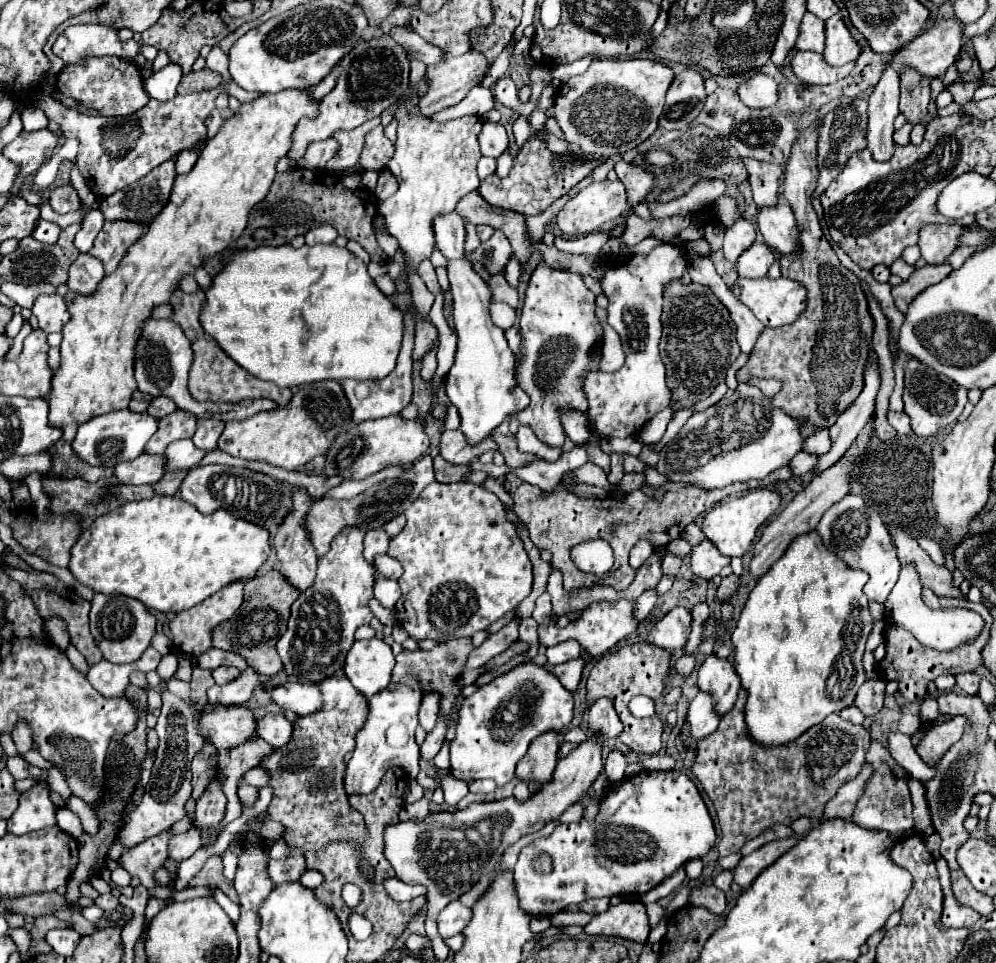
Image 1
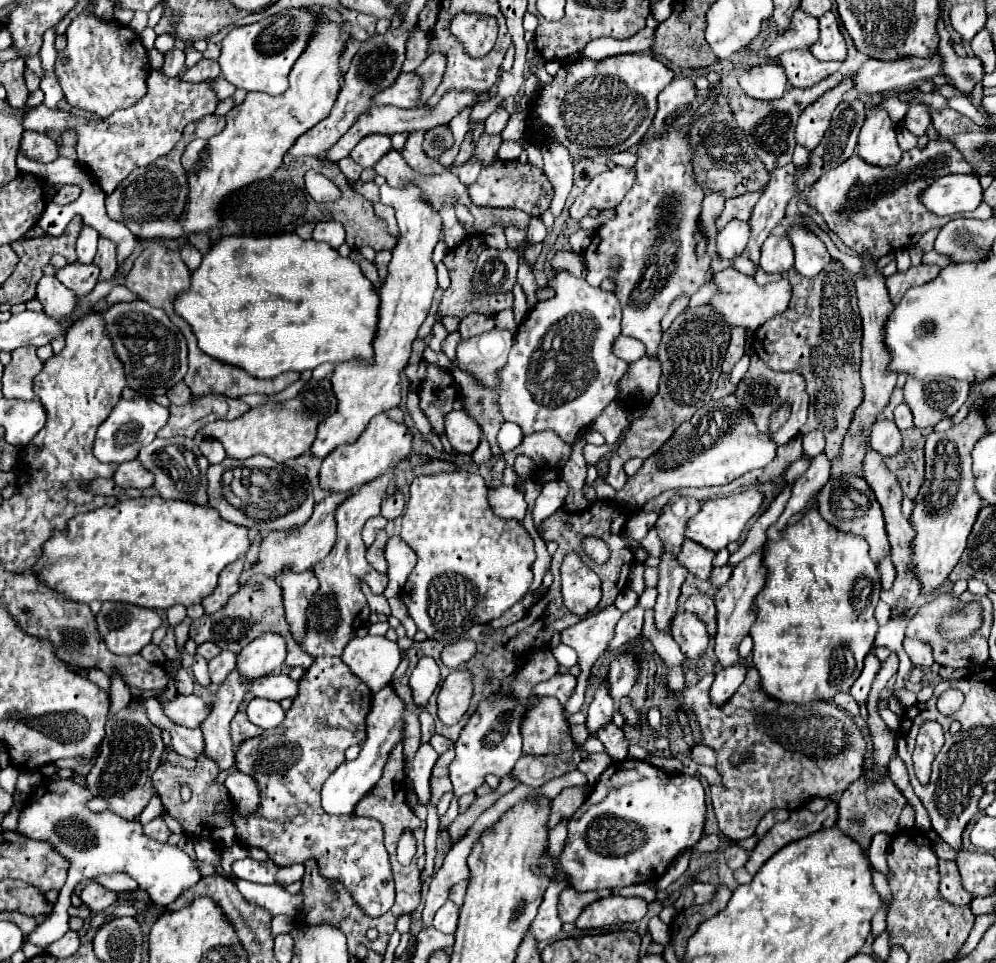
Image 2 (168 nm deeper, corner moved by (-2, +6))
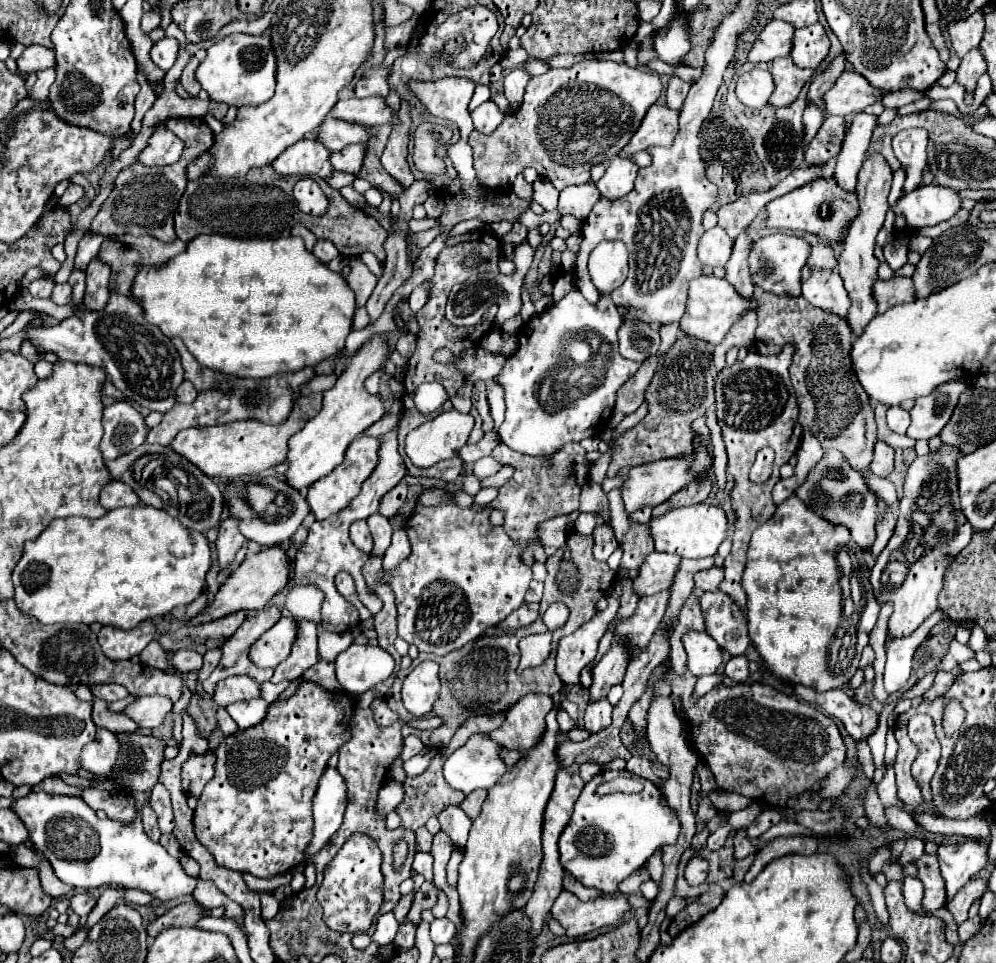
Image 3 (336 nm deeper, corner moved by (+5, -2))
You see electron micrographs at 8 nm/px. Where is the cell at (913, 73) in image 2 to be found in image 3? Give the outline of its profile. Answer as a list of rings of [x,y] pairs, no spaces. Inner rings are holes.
[[[845,70],[823,94],[825,114],[849,116],[861,112],[869,104],[879,102],[881,96],[881,90],[873,90],[873,86],[869,86],[869,82],[861,78],[861,74],[857,74],[855,70]]]

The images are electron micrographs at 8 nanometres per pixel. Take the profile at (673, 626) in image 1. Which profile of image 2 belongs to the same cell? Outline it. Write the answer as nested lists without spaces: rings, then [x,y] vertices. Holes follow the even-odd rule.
[[[678,612],[672,618],[670,630],[672,630],[672,638],[678,642],[682,654],[688,660],[698,660],[710,642],[704,624],[692,612]]]

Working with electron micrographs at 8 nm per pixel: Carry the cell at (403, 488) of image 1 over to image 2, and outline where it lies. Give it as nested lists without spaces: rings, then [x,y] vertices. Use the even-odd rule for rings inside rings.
[[[332,492],[328,498],[324,498],[322,502],[318,502],[314,506],[314,514],[308,518],[306,524],[302,526],[294,526],[290,530],[276,530],[276,532],[270,532],[262,546],[260,546],[260,552],[258,552],[258,564],[250,570],[250,572],[244,572],[242,574],[242,582],[246,582],[252,574],[266,574],[270,578],[278,576],[278,572],[282,568],[292,568],[296,572],[302,572],[306,568],[312,568],[316,562],[324,560],[328,556],[328,552],[332,550],[334,546],[334,538],[336,538],[336,510],[338,506],[344,502],[344,498],[350,498],[354,492],[346,492],[346,494],[336,494]]]

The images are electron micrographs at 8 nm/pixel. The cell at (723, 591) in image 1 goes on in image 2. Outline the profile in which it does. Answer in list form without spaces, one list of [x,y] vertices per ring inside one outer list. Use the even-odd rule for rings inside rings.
[[[726,564],[726,566],[722,566],[722,568],[714,568],[714,570],[712,570],[710,582],[712,582],[716,588],[722,588],[722,586],[730,580],[730,576],[732,576],[732,566]]]

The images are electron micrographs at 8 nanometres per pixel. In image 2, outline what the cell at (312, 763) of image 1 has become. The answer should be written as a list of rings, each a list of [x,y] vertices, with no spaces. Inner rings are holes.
[[[320,656],[314,660],[314,664],[306,670],[306,674],[300,678],[300,694],[294,698],[294,704],[292,708],[286,712],[286,718],[284,722],[280,724],[280,728],[276,730],[266,730],[262,736],[256,736],[252,740],[246,740],[238,746],[236,750],[236,768],[244,774],[250,774],[256,778],[258,786],[260,786],[260,798],[262,798],[262,804],[260,804],[260,810],[248,818],[240,818],[236,812],[234,812],[234,806],[228,804],[228,808],[232,810],[232,820],[234,820],[234,826],[236,826],[236,836],[238,840],[244,844],[244,846],[256,846],[256,848],[264,848],[270,856],[270,860],[274,860],[278,866],[290,866],[290,864],[296,864],[296,862],[306,862],[310,858],[318,860],[320,864],[320,872],[322,876],[326,876],[328,880],[340,880],[344,882],[344,886],[350,890],[350,894],[354,896],[354,900],[364,908],[364,912],[368,916],[380,916],[384,912],[388,912],[392,908],[392,902],[394,902],[394,884],[392,884],[392,870],[390,870],[390,862],[388,862],[388,852],[384,848],[384,842],[382,842],[382,826],[380,822],[376,822],[374,818],[362,818],[362,816],[356,816],[354,812],[352,814],[340,814],[340,816],[330,816],[324,812],[324,808],[320,806],[320,790],[322,790],[322,784],[330,778],[330,774],[344,762],[344,750],[352,744],[362,744],[364,738],[366,738],[366,714],[370,712],[370,698],[372,698],[372,692],[368,690],[368,686],[364,686],[364,682],[360,682],[360,678],[356,678],[348,666],[340,660],[340,658],[332,658],[332,656]]]

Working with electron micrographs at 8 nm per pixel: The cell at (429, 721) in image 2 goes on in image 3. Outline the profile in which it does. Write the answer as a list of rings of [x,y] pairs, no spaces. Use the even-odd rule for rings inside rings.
[[[407,736],[407,738],[403,740],[403,752],[401,752],[399,758],[405,762],[405,760],[409,760],[411,756],[419,754],[421,748],[423,748],[423,744],[421,744],[421,740],[419,740],[417,736]]]

